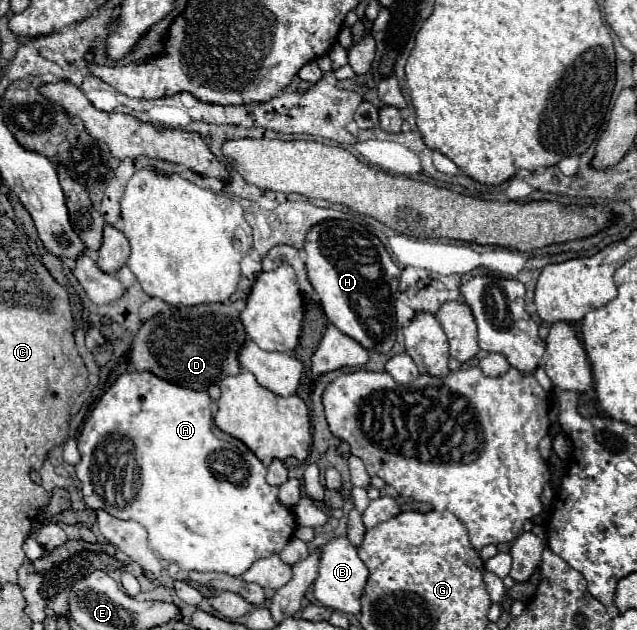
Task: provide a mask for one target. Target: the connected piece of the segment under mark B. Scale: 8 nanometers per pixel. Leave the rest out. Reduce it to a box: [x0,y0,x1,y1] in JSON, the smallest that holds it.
[314,536,368,614]

